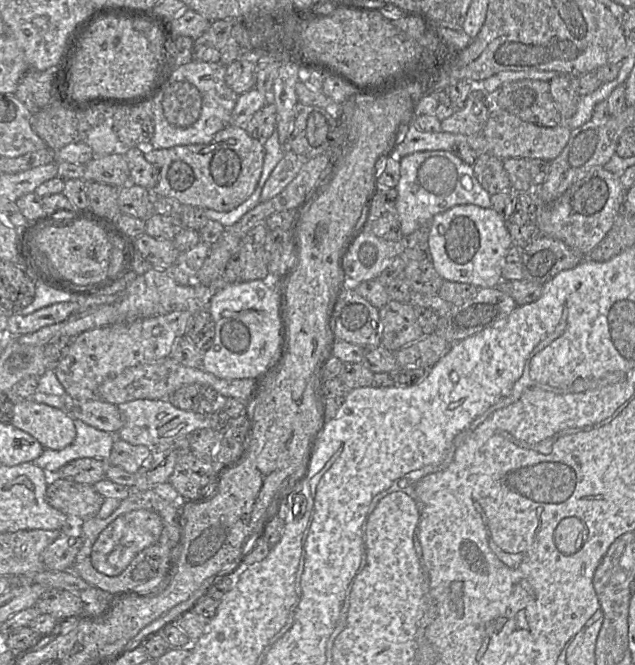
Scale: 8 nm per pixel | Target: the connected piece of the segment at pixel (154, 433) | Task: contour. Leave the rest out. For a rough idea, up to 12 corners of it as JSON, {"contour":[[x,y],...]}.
{"contour":[[168,399],[117,405],[115,433],[132,445],[172,445],[208,426]]}

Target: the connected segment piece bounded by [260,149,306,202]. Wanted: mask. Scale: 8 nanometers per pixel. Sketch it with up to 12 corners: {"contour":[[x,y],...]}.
{"contour":[[286,149],[262,189],[261,202],[282,192],[306,160]]}

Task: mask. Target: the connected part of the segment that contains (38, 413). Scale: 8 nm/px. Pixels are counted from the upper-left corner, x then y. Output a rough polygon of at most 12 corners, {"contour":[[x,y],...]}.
{"contour":[[15,399],[10,423],[44,449],[64,449],[76,436],[66,411]]}

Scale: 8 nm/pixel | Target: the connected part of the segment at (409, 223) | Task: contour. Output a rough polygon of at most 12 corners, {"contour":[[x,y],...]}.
{"contour":[[450,151],[399,160],[404,237],[457,205],[491,208],[473,166]]}

